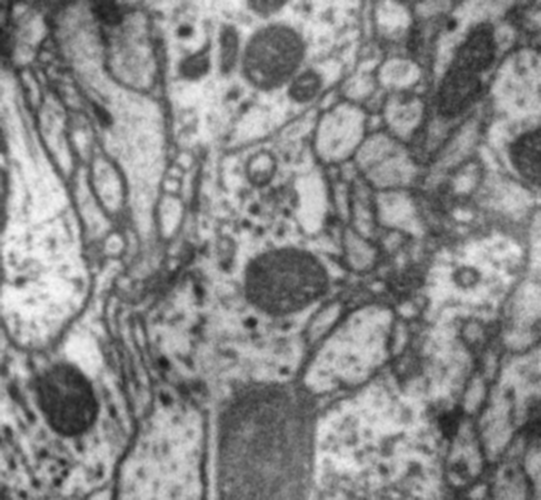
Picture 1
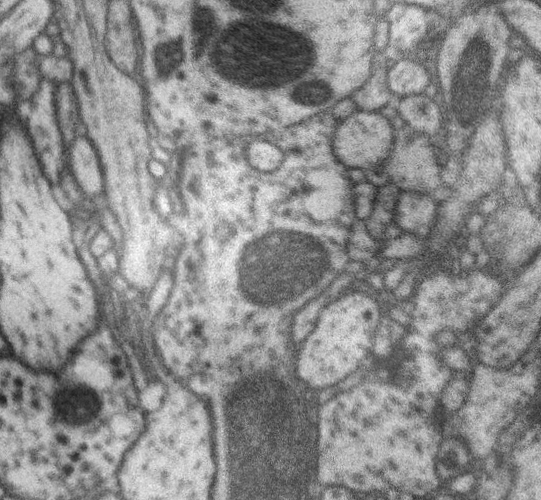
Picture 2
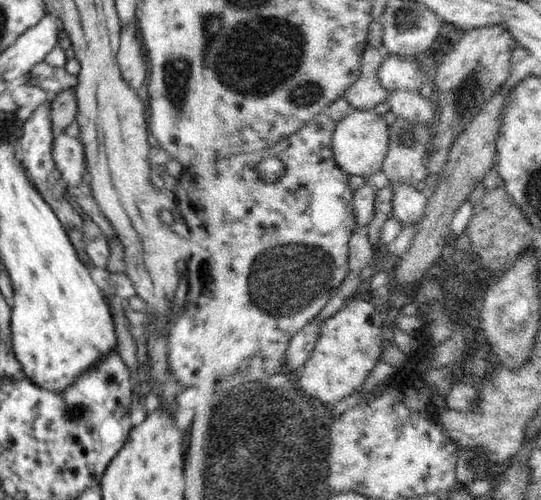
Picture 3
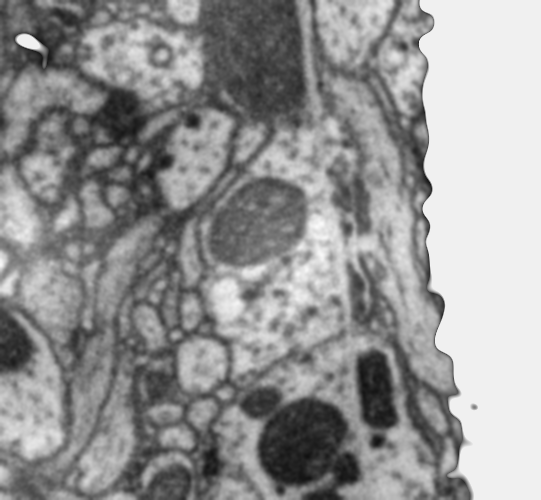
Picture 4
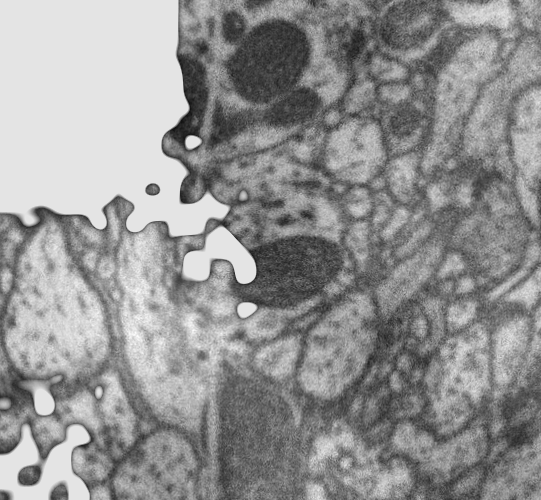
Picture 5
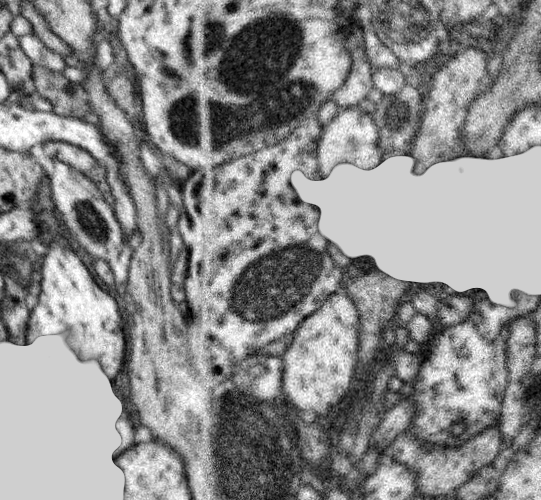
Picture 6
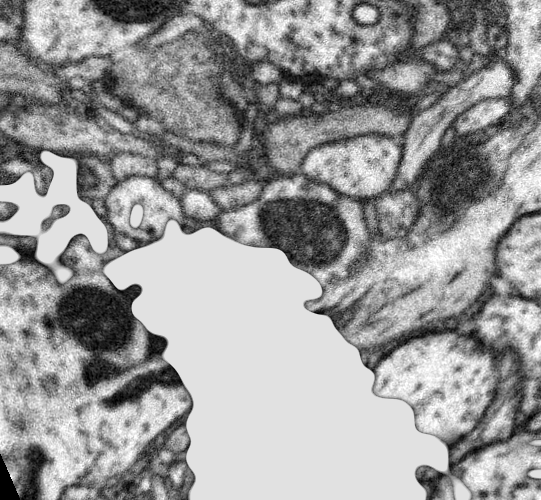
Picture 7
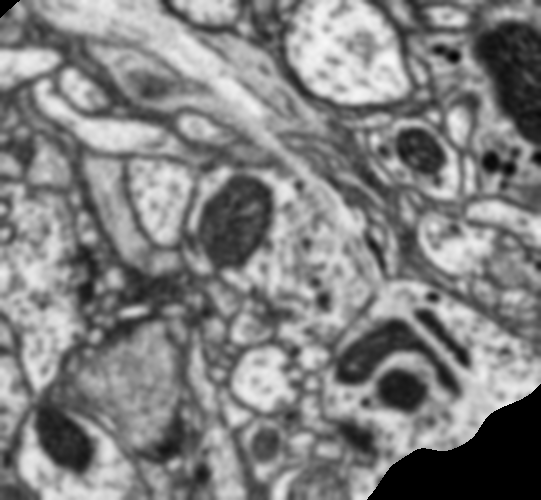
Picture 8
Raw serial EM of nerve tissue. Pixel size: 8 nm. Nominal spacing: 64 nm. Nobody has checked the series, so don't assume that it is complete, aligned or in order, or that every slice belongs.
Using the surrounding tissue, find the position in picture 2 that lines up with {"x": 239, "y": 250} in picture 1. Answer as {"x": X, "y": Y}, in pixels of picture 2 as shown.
{"x": 236, "y": 236}

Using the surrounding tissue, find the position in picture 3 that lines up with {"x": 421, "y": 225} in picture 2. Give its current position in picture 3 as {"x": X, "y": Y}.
{"x": 413, "y": 222}

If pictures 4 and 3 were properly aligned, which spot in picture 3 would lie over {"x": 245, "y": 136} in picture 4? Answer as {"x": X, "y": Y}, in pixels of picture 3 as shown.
{"x": 290, "y": 366}

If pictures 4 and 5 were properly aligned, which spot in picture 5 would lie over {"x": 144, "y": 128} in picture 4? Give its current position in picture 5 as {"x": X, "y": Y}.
{"x": 378, "y": 387}

